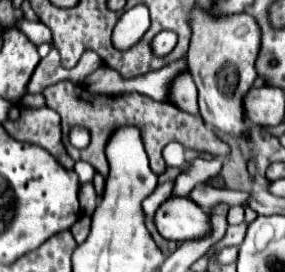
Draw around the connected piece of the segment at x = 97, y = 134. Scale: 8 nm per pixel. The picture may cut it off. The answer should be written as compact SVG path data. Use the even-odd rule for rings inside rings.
M60 82L54 86L48 86L44 90L46 96L46 106L54 108L60 118L62 118L62 134L64 134L64 146L68 150L68 154L74 160L84 160L88 164L92 164L102 176L108 176L108 162L106 162L106 142L110 138L110 134L118 128L118 126L138 126L142 130L142 138L144 138L144 146L150 158L150 168L156 174L162 174L166 168L166 162L162 158L162 148L168 142L180 142L182 146L186 146L188 150L196 150L196 152L210 152L212 156L228 156L230 154L230 146L226 142L222 142L212 128L208 128L204 124L204 120L200 116L188 114L180 108L176 108L170 102L156 102L148 96L142 94L124 94L118 98L110 98L110 96L96 96L90 94L86 88L74 86L72 82ZM74 126L82 126L90 132L90 144L86 148L74 148L68 140L68 134Z

